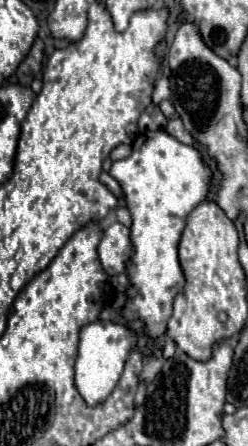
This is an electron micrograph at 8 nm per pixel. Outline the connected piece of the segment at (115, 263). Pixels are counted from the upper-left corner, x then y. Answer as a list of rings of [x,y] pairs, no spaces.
[[[113,223],[99,243],[99,261],[109,275],[119,275],[127,271],[129,255],[133,251],[131,233],[125,225]]]

